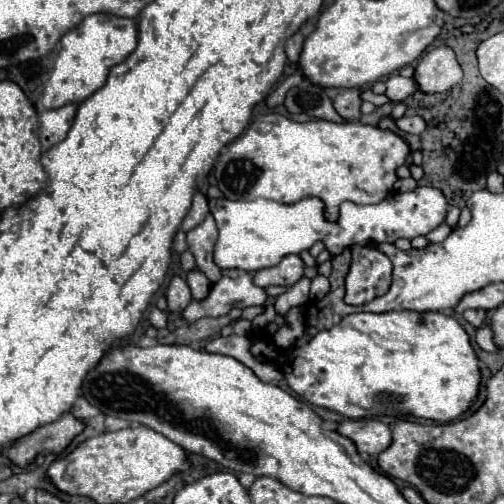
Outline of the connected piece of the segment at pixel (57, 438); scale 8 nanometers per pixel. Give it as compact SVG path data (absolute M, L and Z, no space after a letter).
M65 412L59 420L45 424L33 430L31 434L15 440L7 448L7 458L15 466L25 468L41 452L61 454L73 442L73 438L83 432L83 428L85 428L85 422L75 418L71 412Z

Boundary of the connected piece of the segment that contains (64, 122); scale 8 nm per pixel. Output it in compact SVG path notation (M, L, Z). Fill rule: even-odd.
M67 104L67 106L57 108L57 110L41 112L41 116L39 116L39 140L41 140L41 146L45 150L51 148L53 144L65 140L69 128L73 124L75 112L77 112L77 104Z

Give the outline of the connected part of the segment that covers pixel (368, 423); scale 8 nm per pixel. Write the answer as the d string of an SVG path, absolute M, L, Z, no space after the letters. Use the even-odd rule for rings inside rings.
M376 418L343 420L337 426L337 432L351 438L357 444L357 450L369 456L381 454L391 444L391 428Z

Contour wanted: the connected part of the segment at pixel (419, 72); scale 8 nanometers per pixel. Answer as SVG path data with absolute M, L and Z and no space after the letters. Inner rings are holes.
M449 46L427 52L415 68L415 80L423 92L445 92L459 84L463 70Z

